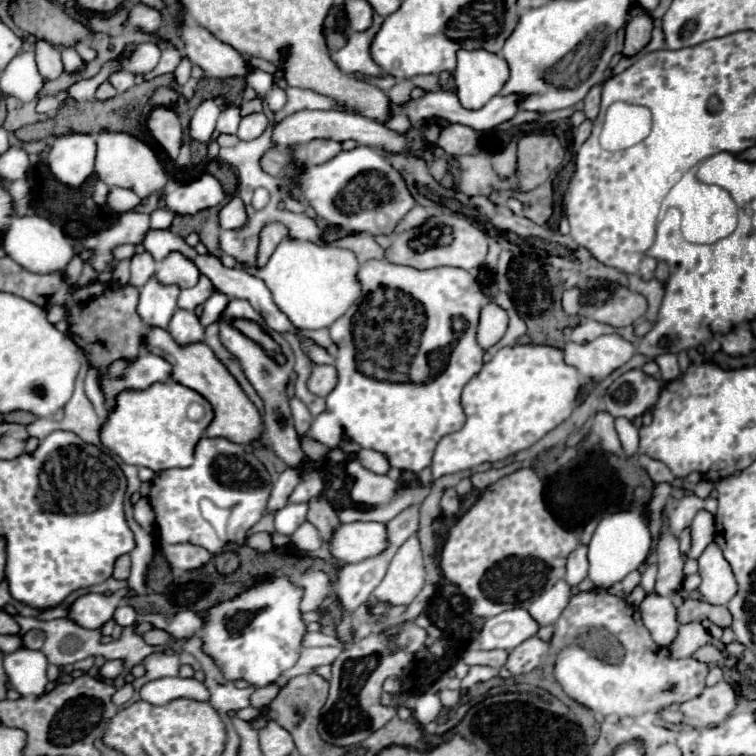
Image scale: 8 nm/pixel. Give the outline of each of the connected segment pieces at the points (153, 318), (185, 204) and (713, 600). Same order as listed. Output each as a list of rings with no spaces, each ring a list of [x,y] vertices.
[[[150,278],[140,290],[138,316],[148,328],[168,328],[170,318],[178,308],[178,294],[178,286],[162,286],[156,282],[156,278]]]
[[[204,174],[198,180],[178,186],[170,194],[166,194],[166,208],[172,214],[184,216],[200,212],[210,206],[218,206],[222,200],[224,200],[224,190],[220,182],[214,176]]]
[[[714,542],[708,544],[704,554],[698,558],[698,564],[698,574],[702,576],[698,590],[704,600],[710,604],[726,604],[728,600],[732,600],[738,584],[734,580],[730,564],[726,564],[726,558],[722,556],[722,550]]]

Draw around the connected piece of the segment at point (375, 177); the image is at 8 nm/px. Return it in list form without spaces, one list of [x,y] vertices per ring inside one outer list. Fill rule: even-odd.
[[[362,146],[362,152],[340,152],[320,166],[310,166],[304,174],[300,174],[300,184],[292,188],[292,194],[298,200],[308,202],[318,216],[330,224],[340,226],[346,232],[372,236],[392,236],[396,224],[414,206],[414,198],[410,196],[402,174],[392,168],[384,154],[368,146]],[[358,174],[362,174],[362,180],[354,180]]]

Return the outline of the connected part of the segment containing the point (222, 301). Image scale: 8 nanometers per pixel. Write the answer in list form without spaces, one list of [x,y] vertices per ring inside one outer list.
[[[214,290],[212,296],[196,308],[196,316],[198,316],[200,324],[202,326],[214,324],[218,320],[218,316],[222,316],[222,312],[224,312],[224,308],[226,308],[228,302],[230,302],[228,296],[222,296],[222,292]]]

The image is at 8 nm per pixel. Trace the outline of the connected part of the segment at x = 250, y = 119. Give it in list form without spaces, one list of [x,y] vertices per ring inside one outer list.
[[[260,112],[260,114],[250,114],[250,116],[242,118],[236,136],[238,136],[240,140],[254,140],[254,138],[258,138],[266,128],[268,128],[268,116],[266,116],[266,114],[262,114],[262,112]]]

